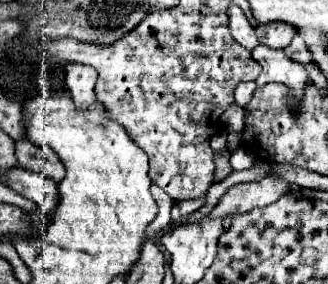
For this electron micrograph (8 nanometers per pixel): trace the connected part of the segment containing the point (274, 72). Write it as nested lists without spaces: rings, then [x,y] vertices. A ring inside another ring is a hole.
[[[268,46],[254,48],[252,58],[256,58],[256,62],[262,66],[262,72],[256,78],[256,86],[260,88],[270,82],[284,84],[290,96],[288,102],[294,108],[294,102],[298,102],[304,96],[304,86],[312,82],[304,66],[286,58],[284,50],[270,50]]]

